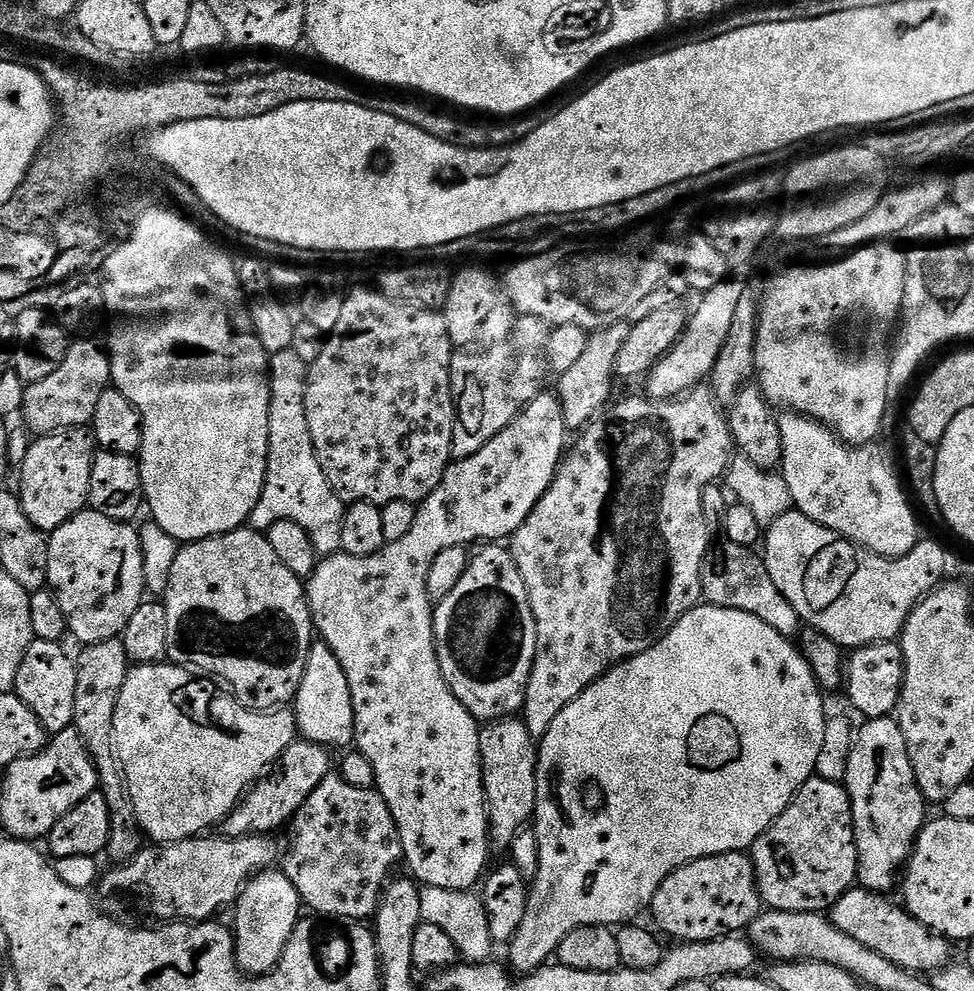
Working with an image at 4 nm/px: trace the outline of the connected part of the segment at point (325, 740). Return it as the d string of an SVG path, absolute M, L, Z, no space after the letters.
M323 642L312 645L306 662L306 674L302 674L302 686L296 691L294 711L299 735L305 740L329 750L347 749L355 741L354 702L350 694L350 682L346 682L346 674L338 658L334 658L334 650L330 650Z

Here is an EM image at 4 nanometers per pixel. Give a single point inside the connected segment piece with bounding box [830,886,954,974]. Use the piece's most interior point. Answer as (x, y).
(869, 917)

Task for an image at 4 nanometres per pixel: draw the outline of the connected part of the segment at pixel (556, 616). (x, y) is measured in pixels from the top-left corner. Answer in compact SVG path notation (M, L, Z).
M708 386L695 387L692 391L672 400L656 400L641 396L632 396L629 400L622 401L616 409L613 407L603 418L588 425L581 435L584 437L577 442L576 449L573 452L571 449L565 455L559 472L552 479L551 486L538 502L538 506L534 506L530 518L526 518L526 522L522 522L522 526L518 526L518 530L510 538L510 551L526 582L538 634L536 657L534 666L530 670L522 709L526 730L530 730L533 740L537 742L544 739L546 730L550 730L554 718L558 718L558 714L562 714L562 710L566 710L566 706L570 706L570 702L578 698L578 694L586 691L598 677L615 668L623 660L653 648L685 614L701 603L704 595L702 574L704 561L710 556L708 552L710 525L702 510L702 496L711 484L717 483L727 473L728 466L732 463L734 445L732 432L728 428L728 418L725 409Z

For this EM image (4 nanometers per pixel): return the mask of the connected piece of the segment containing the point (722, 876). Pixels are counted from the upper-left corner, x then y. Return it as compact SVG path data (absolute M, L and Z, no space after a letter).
M727 852L692 860L671 872L666 882L658 886L658 894L654 894L650 915L656 919L655 927L665 937L673 936L673 941L697 944L743 933L761 911L762 901L751 855Z

